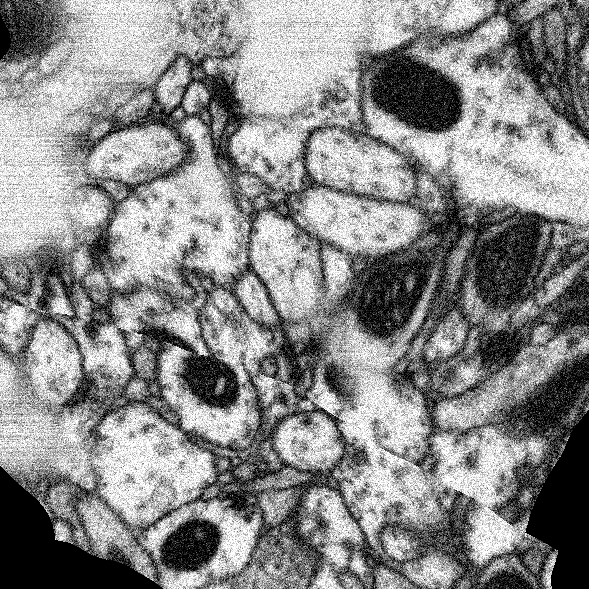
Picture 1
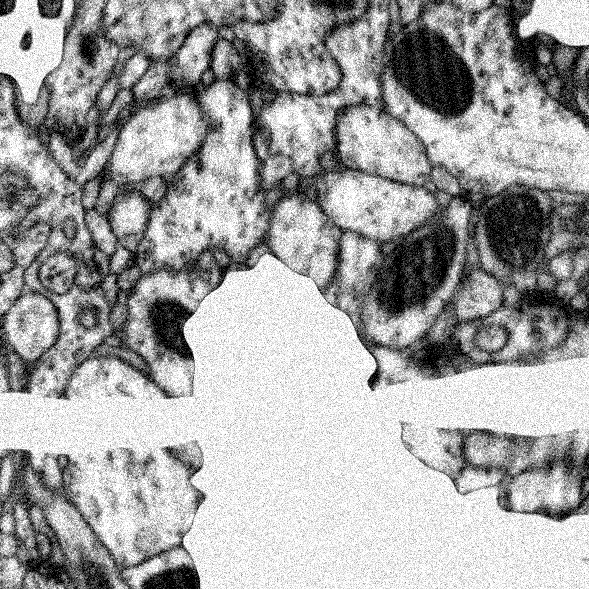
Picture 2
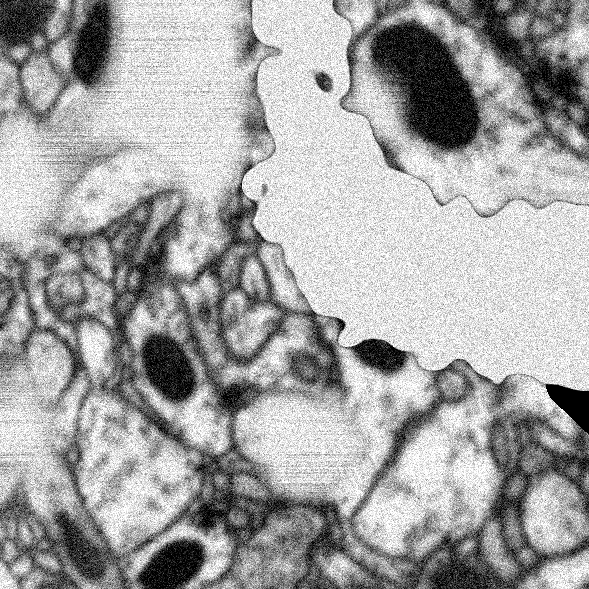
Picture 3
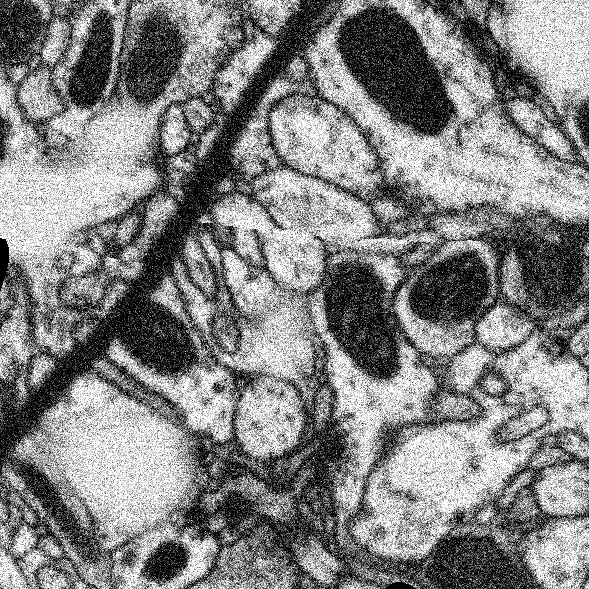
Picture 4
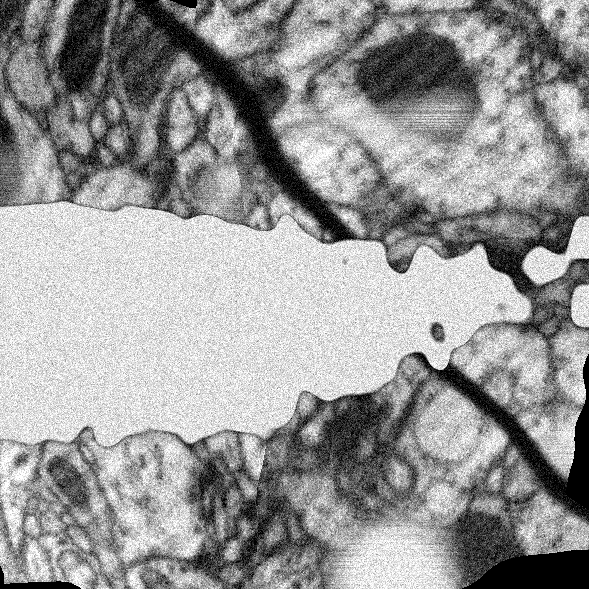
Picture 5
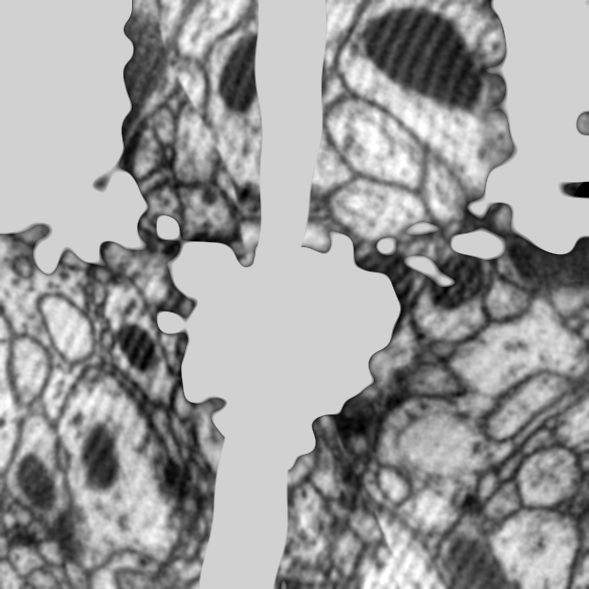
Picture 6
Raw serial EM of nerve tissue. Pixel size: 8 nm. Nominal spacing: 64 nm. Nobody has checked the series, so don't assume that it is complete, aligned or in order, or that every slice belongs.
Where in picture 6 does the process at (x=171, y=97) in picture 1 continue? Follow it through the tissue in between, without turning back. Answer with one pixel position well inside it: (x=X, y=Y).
(x=149, y=154)

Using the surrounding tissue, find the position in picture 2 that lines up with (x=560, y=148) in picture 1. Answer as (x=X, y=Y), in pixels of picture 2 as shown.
(x=550, y=128)

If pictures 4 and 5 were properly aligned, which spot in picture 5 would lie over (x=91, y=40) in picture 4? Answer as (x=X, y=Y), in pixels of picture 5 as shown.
(x=78, y=22)

